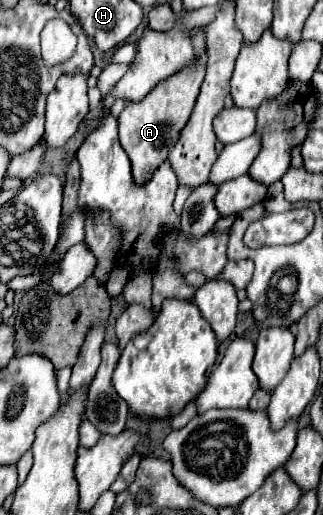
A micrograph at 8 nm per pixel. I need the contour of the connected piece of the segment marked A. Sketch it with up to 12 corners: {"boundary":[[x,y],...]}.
{"boundary":[[196,59],[118,117],[136,183],[146,183],[192,115],[206,69]]}

